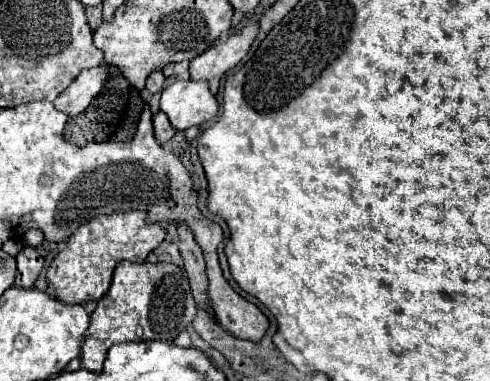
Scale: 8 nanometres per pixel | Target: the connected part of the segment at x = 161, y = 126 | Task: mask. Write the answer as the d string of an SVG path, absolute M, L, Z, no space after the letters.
M164 112L154 114L152 124L154 124L154 136L156 136L156 140L162 142L162 144L176 134L176 130L172 130L172 126L170 126L170 122L168 122L168 118L166 118Z

